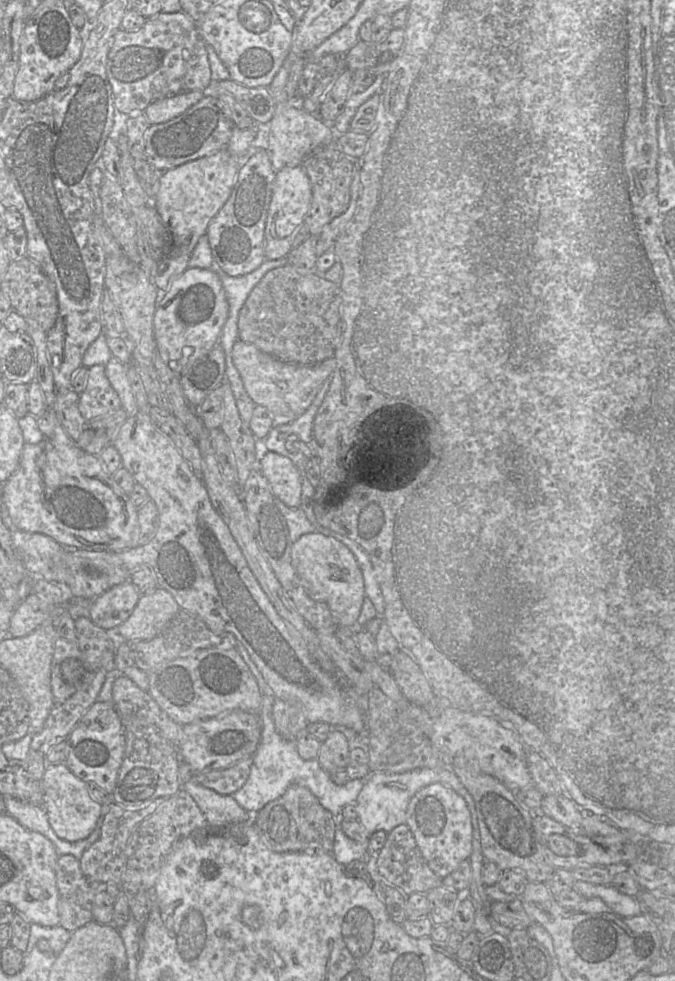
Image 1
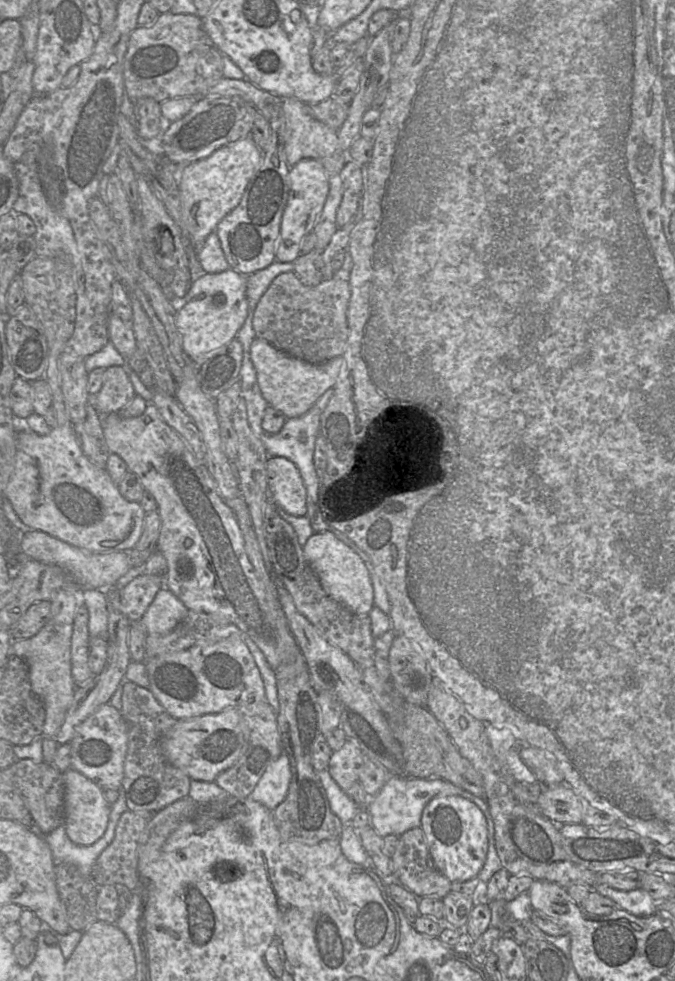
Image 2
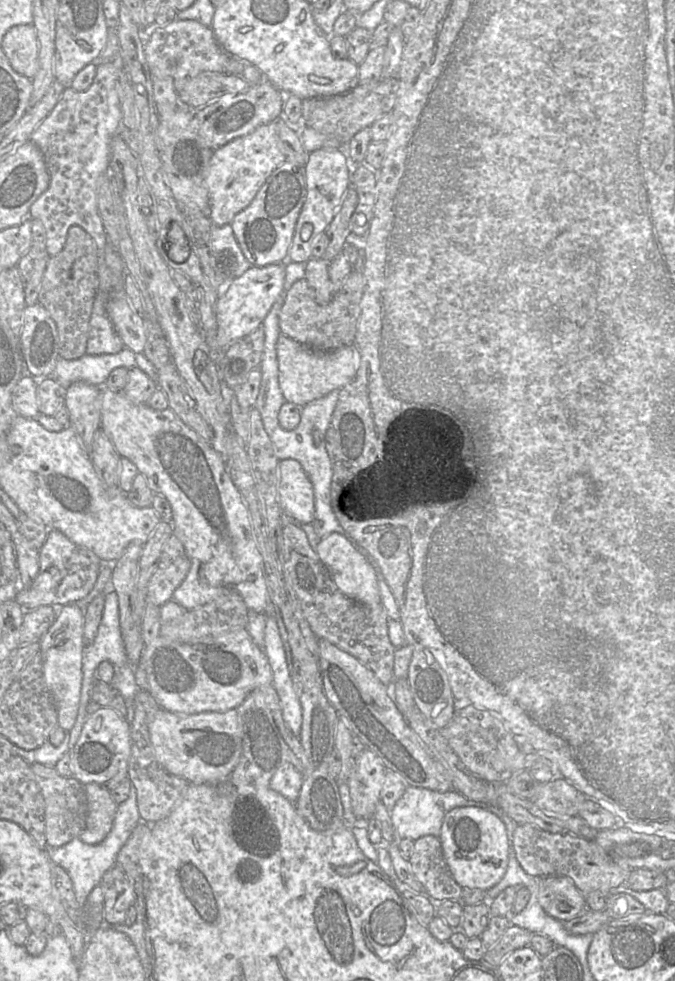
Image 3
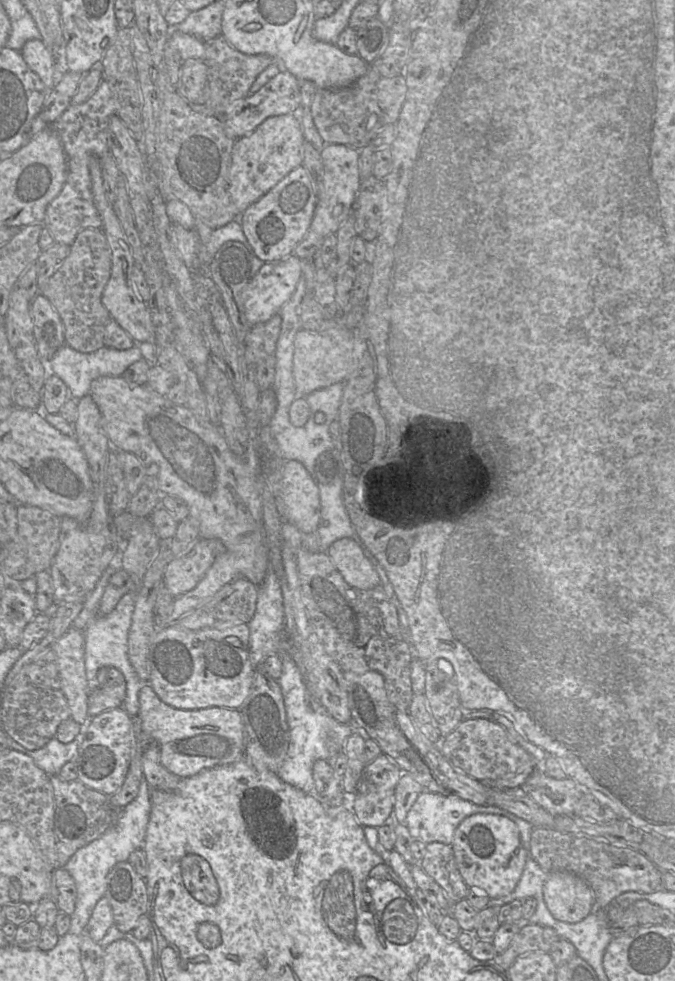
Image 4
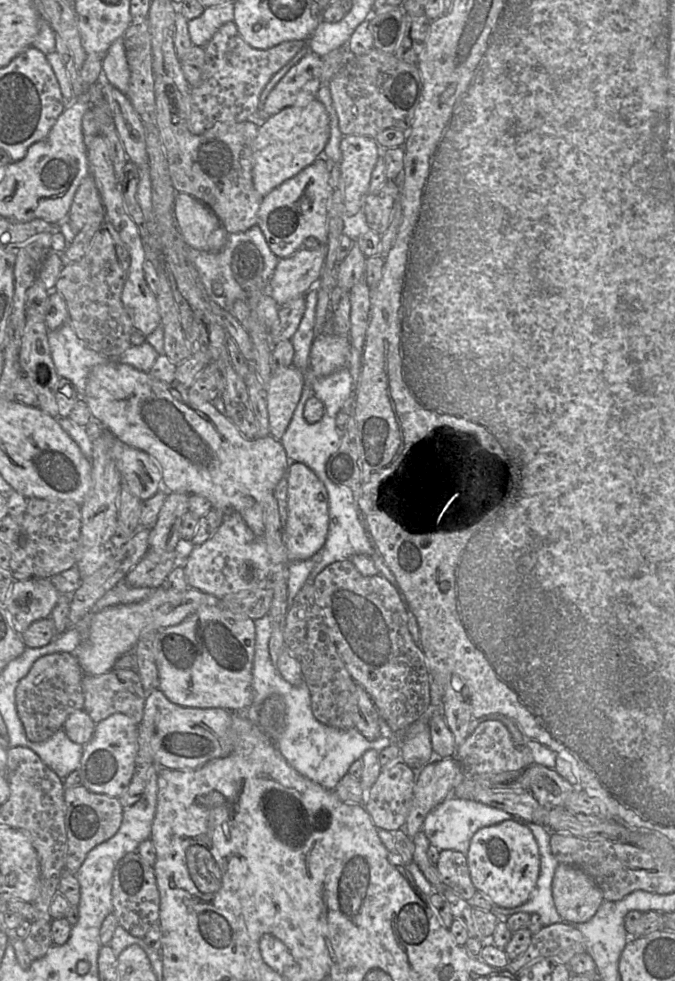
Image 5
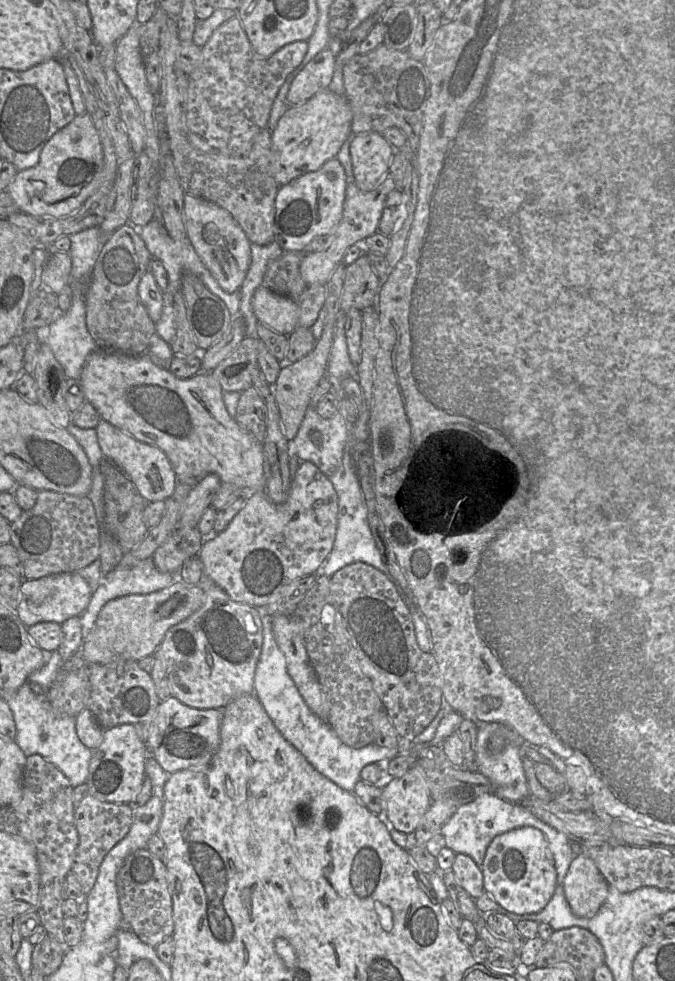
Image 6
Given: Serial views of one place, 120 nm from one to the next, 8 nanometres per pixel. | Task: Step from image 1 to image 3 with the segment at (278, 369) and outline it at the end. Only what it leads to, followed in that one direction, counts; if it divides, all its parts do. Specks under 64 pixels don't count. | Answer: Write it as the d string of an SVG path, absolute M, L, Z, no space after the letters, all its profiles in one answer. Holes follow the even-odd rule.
M285 335L276 342L279 369L279 386L285 401L304 406L334 389L350 383L359 368L360 354L354 345L344 346L329 352L312 350Z

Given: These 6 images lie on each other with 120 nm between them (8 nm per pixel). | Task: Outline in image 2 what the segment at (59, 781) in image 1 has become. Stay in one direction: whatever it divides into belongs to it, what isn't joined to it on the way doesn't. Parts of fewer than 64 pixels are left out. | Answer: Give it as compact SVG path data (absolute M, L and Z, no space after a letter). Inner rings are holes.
M74 769L62 773L64 782L63 826L76 845L88 846L100 839L107 829L111 804L103 796L102 788Z

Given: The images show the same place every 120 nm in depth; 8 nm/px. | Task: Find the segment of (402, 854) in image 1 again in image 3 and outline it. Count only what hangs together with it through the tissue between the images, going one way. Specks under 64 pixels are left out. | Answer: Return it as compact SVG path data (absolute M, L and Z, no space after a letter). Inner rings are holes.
M426 835L416 839L408 860L430 899L460 901L462 887L448 868L438 837Z

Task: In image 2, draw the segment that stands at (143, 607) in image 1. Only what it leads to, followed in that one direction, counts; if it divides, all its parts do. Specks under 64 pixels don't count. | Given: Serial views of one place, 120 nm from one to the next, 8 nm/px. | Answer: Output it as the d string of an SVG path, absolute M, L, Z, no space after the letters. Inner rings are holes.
M163 586L139 621L148 635L165 634L174 629L187 612L186 606Z

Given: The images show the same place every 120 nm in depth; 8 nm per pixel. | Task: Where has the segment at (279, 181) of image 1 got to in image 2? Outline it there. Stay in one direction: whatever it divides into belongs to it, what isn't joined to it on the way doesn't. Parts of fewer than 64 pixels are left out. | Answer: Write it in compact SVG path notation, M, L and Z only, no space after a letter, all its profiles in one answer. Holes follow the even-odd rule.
M304 159L289 171L290 195L282 216L275 257L279 262L293 263L300 253L303 237L313 231L329 193L329 181L321 160Z

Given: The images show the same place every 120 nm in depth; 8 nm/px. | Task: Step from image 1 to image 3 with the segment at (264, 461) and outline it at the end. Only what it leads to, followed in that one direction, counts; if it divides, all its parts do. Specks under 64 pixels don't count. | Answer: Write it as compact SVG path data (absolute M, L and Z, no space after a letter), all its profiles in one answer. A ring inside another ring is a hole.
M279 461L278 496L284 513L300 523L312 523L315 517L313 486L298 461Z

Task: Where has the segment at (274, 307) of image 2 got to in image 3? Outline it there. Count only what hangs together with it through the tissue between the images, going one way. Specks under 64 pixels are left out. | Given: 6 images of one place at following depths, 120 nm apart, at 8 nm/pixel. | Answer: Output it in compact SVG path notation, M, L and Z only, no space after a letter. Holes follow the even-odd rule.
M351 272L341 289L334 293L331 301L320 305L314 300L312 289L305 279L298 280L285 291L285 300L279 313L281 334L298 343L320 352L329 352L354 344L360 301L364 290L362 272Z

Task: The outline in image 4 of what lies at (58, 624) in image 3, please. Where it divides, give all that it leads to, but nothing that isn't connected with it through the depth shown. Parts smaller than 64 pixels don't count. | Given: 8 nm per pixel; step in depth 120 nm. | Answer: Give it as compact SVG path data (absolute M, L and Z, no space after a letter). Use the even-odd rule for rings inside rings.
M74 627L53 645L61 689L67 699L70 718L83 724L88 718L88 695L83 630Z

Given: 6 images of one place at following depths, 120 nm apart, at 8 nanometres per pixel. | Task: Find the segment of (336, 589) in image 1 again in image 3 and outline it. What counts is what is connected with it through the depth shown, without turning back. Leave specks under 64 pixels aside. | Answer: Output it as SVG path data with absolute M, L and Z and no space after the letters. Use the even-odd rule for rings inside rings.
M331 533L320 539L315 551L344 595L363 604L380 604L380 592L374 568L357 552L347 538L339 533Z

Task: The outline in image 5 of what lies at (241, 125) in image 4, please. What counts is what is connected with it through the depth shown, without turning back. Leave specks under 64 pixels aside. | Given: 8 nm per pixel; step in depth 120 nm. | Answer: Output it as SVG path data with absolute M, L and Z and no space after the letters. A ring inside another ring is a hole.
M309 52L291 67L269 93L260 118L268 118L285 108L316 99L321 86L322 57Z

